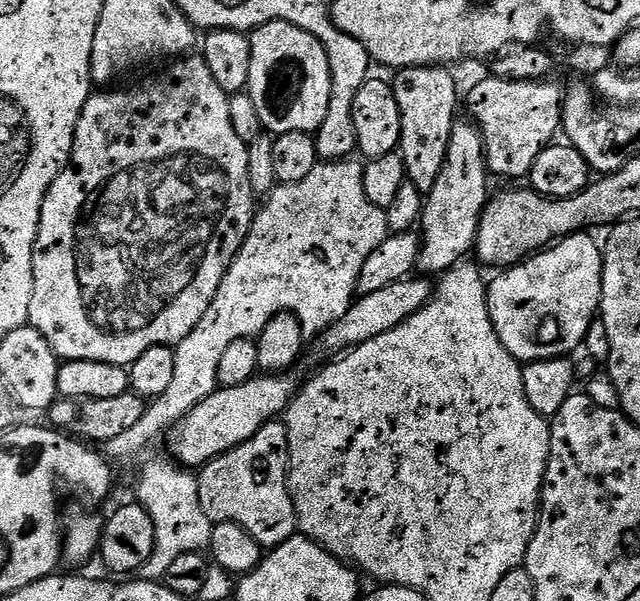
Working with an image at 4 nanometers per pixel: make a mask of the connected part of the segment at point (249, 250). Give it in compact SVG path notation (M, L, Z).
M355 159L321 161L315 169L311 169L311 173L307 173L307 177L303 177L303 181L282 183L268 193L266 203L262 207L260 204L253 216L248 237L219 285L219 293L215 293L215 301L211 301L207 313L203 313L203 321L199 321L199 325L195 325L195 329L191 329L191 333L187 333L187 337L176 344L175 377L167 393L158 395L146 406L143 417L139 417L132 429L127 429L127 433L119 433L119 437L107 444L110 456L125 455L136 447L147 446L160 435L162 438L199 401L217 390L219 361L228 346L234 341L253 339L260 335L263 325L267 325L273 315L289 311L299 321L306 337L317 337L335 321L339 321L343 313L347 313L355 298L363 261L367 261L371 249L379 249L381 242L391 234L385 208L367 201L367 193L363 189L363 171L364 166L355 162Z

